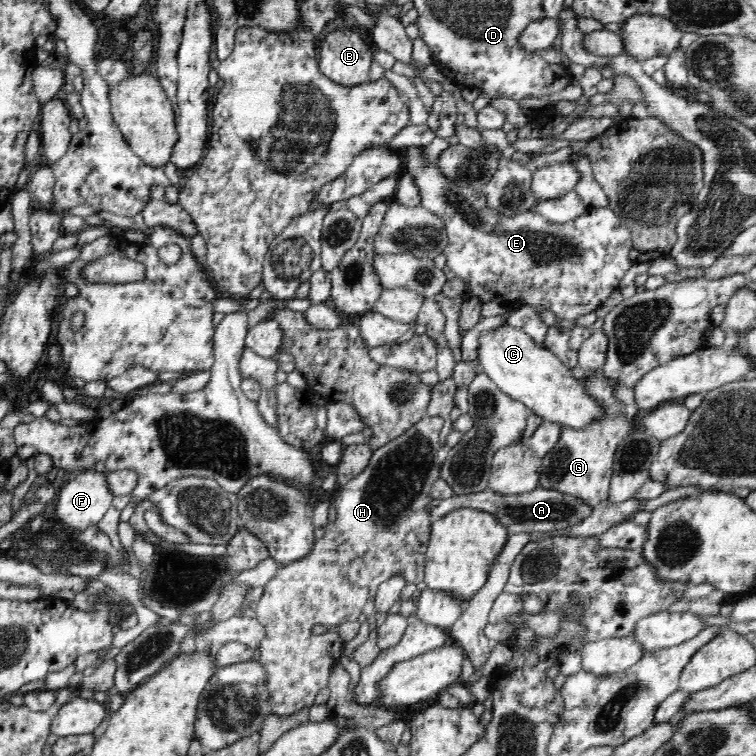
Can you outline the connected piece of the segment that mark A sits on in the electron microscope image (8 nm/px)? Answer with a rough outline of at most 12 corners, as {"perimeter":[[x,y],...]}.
{"perimeter":[[540,486],[492,490],[427,505],[431,523],[454,510],[494,515],[516,532],[574,526],[594,512],[580,497]]}

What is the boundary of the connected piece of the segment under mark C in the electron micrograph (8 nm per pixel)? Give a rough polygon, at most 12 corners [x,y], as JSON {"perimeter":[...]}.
{"perimeter":[[505,323],[484,372],[542,421],[580,431],[603,407],[551,350]]}

